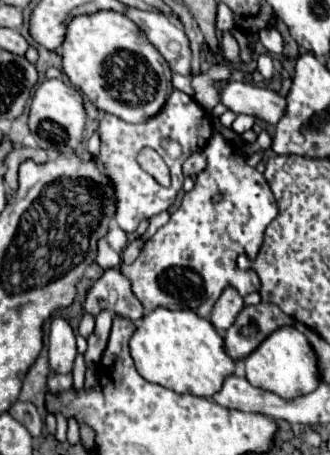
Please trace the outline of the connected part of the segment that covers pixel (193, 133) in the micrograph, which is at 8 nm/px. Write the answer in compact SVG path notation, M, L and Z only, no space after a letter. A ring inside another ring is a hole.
M174 89L172 95L168 97L168 101L164 103L164 107L150 117L144 123L126 123L120 117L114 115L104 115L100 119L100 139L102 139L102 147L100 147L100 161L106 169L106 173L110 173L110 179L114 181L114 189L118 189L118 217L116 223L120 225L122 231L126 233L134 233L138 223L142 219L150 219L158 213L162 213L164 209L168 209L174 199L178 189L182 187L184 175L182 175L182 163L196 151L202 151L208 143L208 139L212 137L212 121L208 117L208 113L194 101L194 97ZM168 141L176 141L182 147L182 155L180 157L170 157L166 151ZM150 147L154 149L168 165L170 169L170 177L172 177L172 185L160 187L156 183L154 177L150 177L140 165L138 165L138 153Z

